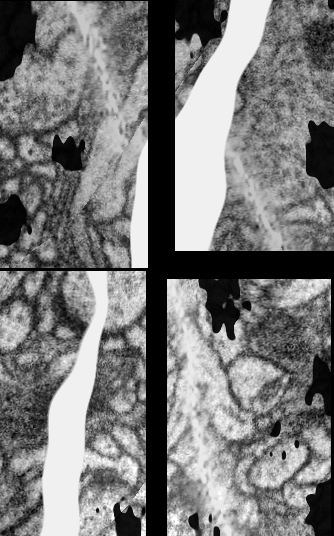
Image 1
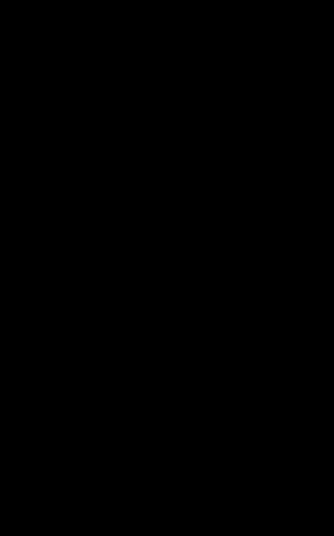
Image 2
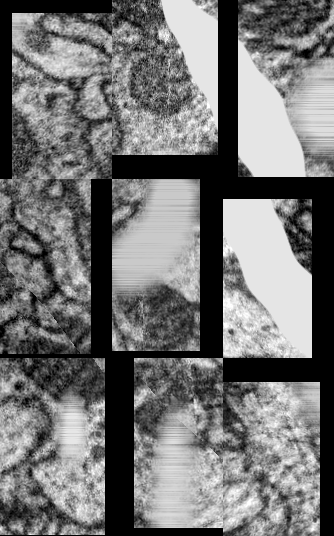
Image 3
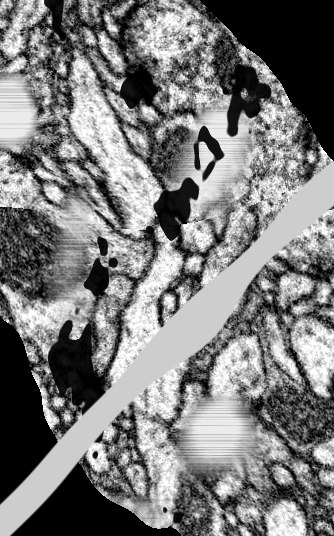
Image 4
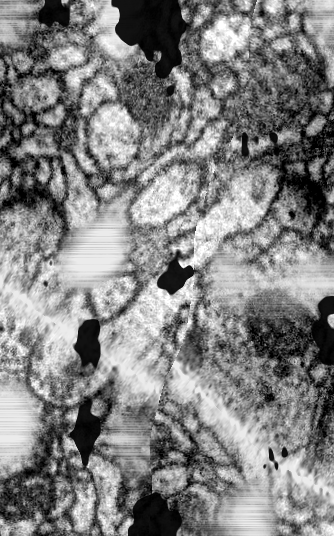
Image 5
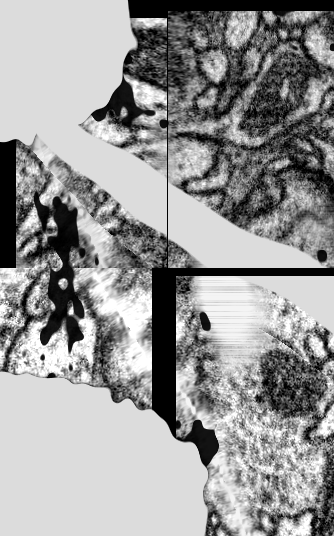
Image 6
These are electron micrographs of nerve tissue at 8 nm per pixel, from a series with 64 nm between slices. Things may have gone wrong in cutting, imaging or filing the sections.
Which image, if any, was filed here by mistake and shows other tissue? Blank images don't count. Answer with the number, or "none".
3

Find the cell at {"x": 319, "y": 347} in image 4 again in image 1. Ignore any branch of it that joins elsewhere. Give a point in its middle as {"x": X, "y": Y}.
{"x": 258, "y": 385}

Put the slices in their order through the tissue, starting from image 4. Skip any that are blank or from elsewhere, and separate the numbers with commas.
4, 5, 6, 1

